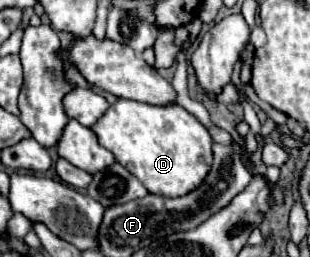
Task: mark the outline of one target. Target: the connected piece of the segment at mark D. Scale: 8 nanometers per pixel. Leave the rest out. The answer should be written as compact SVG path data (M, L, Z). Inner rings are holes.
M118 99L92 127L100 145L114 153L140 183L154 195L182 197L198 189L212 167L212 137L196 117L180 105L144 105L140 101Z

